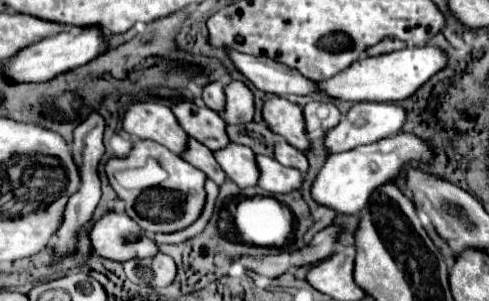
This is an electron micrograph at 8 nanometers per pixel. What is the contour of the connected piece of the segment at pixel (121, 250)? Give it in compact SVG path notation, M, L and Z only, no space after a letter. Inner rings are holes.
M125 212L105 214L91 230L93 252L117 262L159 254L159 244L149 238Z

